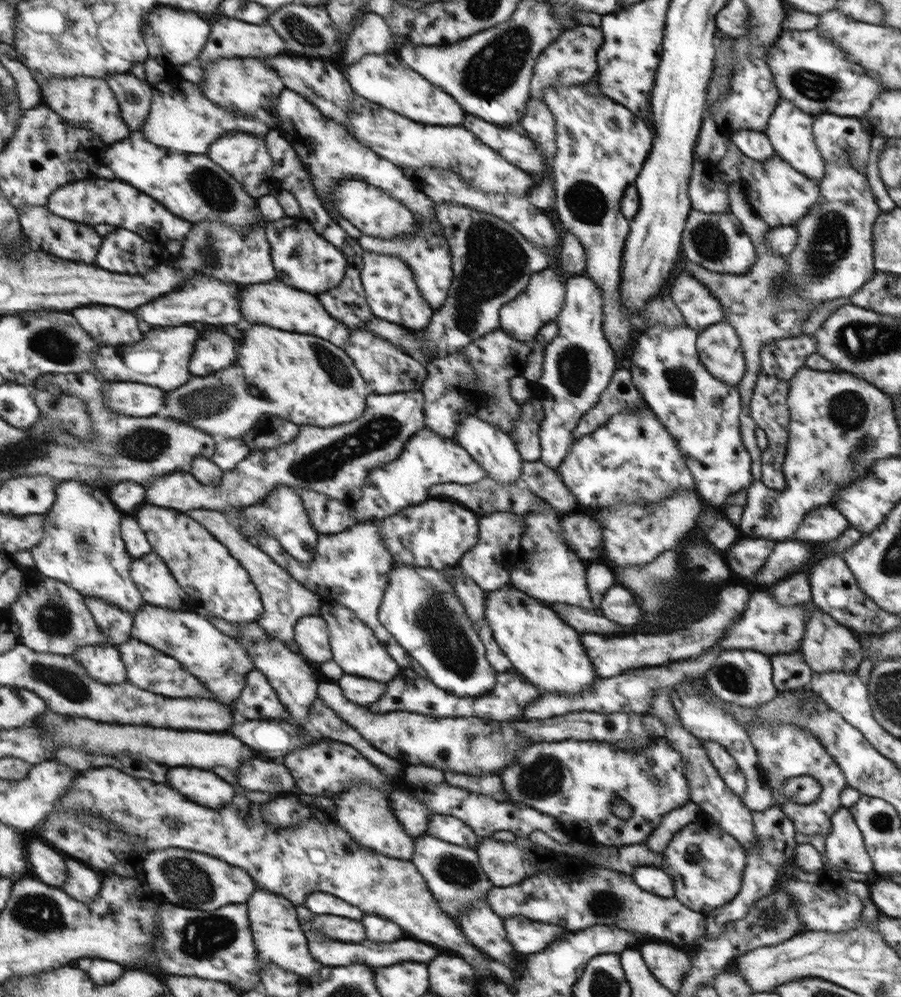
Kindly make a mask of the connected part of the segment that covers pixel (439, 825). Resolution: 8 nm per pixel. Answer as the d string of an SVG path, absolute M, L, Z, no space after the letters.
M434 814L430 820L427 834L439 837L440 840L448 841L450 844L466 846L475 849L479 846L479 836L472 832L462 820L456 820L454 816Z

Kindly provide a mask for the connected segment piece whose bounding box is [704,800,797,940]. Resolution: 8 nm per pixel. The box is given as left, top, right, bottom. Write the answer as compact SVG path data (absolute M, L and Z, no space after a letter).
M773 800L773 803L768 808L752 812L757 841L746 852L747 866L743 872L742 890L727 906L716 908L714 911L704 914L708 916L707 932L704 935L704 940L718 938L726 930L726 924L741 921L744 916L748 916L750 908L754 907L763 896L770 895L777 886L777 880L782 872L783 864L793 859L794 850L796 850L797 846L795 840L796 832L793 822L788 818L787 814L784 814L782 805L780 801Z

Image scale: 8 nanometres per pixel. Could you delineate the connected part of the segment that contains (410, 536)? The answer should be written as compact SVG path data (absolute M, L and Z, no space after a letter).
M430 498L424 503L404 508L381 519L379 532L391 552L395 566L432 568L443 571L458 565L463 555L479 542L479 517L457 503Z

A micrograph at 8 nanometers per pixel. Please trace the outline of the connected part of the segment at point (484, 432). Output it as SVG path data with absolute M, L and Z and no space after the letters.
M466 415L459 420L460 428L456 429L456 442L475 462L478 462L486 477L493 478L504 486L510 486L523 475L524 460L520 457L518 446L516 446L514 439L508 434L504 434L502 429L488 424L488 421L482 420L480 417L474 415Z

